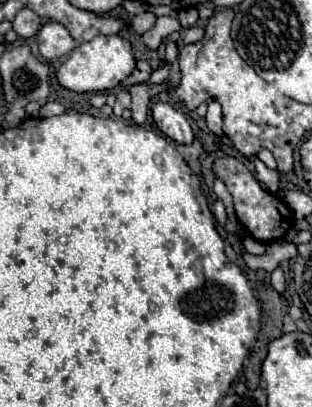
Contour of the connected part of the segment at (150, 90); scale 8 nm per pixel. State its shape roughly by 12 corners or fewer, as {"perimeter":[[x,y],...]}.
{"perimeter":[[138,83],[130,87],[132,119],[146,121],[150,99],[168,91],[172,85]]}

